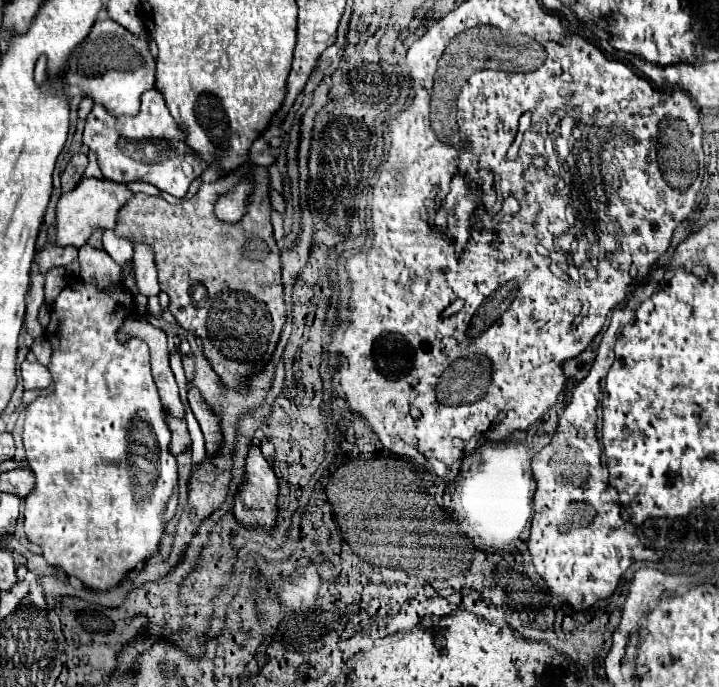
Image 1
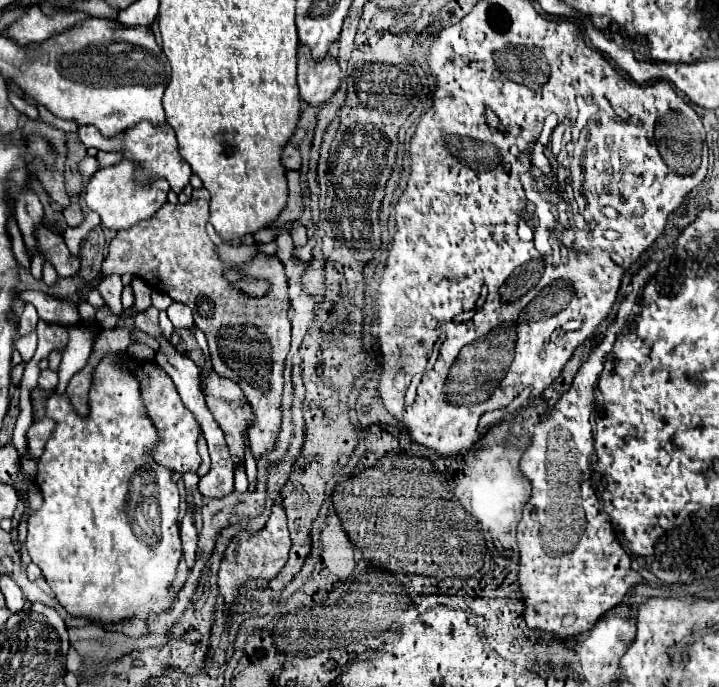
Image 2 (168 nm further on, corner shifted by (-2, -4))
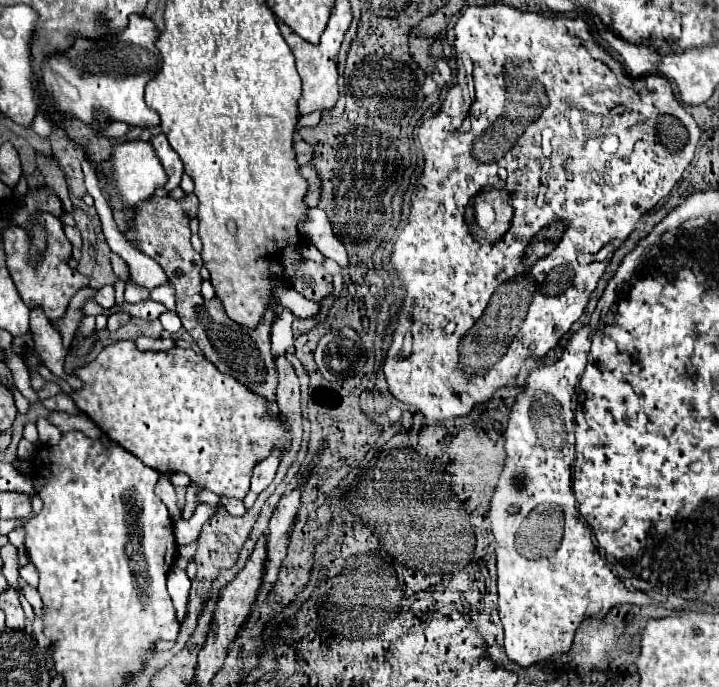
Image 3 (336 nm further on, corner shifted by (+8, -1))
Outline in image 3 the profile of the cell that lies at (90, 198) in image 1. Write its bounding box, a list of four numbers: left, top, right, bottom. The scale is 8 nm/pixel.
[102,140,168,212]

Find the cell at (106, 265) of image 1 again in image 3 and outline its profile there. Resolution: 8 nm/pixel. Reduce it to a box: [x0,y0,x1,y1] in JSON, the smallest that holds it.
[96,284,114,308]

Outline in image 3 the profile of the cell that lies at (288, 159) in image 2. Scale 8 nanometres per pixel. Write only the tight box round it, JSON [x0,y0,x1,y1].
[294,142,312,166]

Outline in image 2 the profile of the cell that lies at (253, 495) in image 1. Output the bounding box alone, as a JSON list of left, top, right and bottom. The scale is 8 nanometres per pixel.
[218,505,290,615]

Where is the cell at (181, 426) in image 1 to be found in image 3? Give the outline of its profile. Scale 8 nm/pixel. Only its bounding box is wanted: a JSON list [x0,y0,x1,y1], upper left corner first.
[70,340,288,498]

